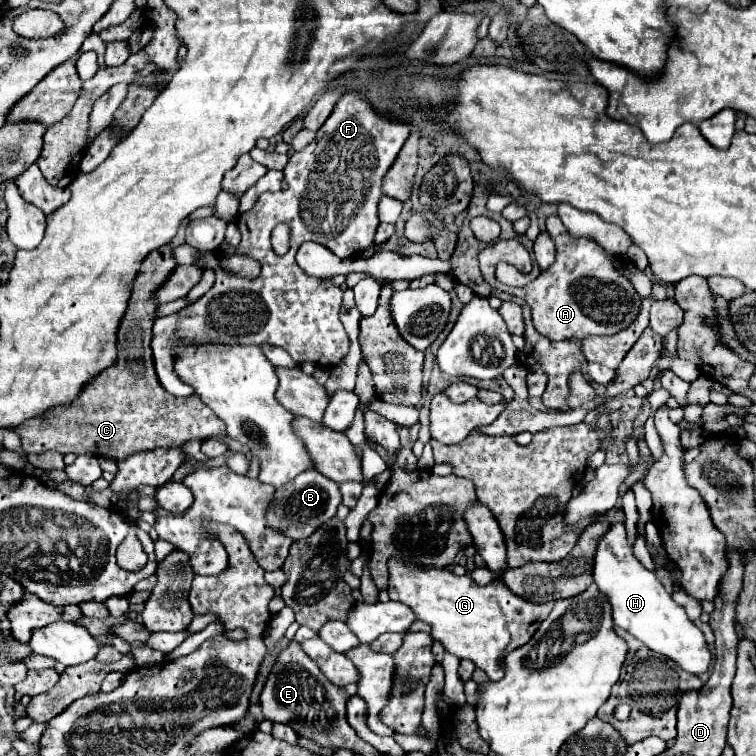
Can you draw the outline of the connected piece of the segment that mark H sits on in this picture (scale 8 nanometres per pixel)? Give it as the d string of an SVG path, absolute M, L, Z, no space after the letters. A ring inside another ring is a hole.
M618 522L600 536L596 544L592 576L600 594L606 596L612 606L612 620L616 626L630 632L654 652L672 658L690 674L702 674L708 670L712 656L708 652L704 634L688 620L684 608L672 600L670 592L656 578L656 574L644 568L644 564L632 554L624 524Z

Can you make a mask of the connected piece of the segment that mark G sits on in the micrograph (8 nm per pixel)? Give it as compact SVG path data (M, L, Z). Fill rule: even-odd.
M398 556L388 560L388 570L390 600L410 606L416 620L432 626L430 636L434 640L438 640L450 654L472 660L492 680L500 680L504 676L504 656L512 648L522 646L522 642L528 642L528 638L532 638L536 632L536 626L540 626L554 606L554 602L546 602L544 606L524 602L522 598L516 598L516 594L504 586L504 582L498 580L480 586L468 574L456 576L450 570L416 566Z

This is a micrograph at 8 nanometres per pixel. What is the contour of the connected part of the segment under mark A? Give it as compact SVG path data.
M558 216L546 218L546 232L556 242L554 264L522 288L508 288L508 294L522 298L532 310L534 328L550 340L582 336L612 336L626 330L638 316L642 298L608 258L606 250L590 238L572 238Z

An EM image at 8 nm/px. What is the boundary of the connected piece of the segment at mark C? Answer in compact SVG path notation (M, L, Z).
M162 246L160 250L150 252L132 280L130 288L130 300L128 308L120 320L118 332L116 332L116 350L118 358L112 366L102 370L98 376L94 376L76 396L66 406L54 406L50 408L44 416L40 418L28 418L20 426L12 428L20 436L22 450L24 454L40 454L46 450L56 450L60 454L74 452L78 454L92 454L92 456L108 456L108 458L128 458L134 452L140 450L154 450L160 448L160 442L186 442L190 438L202 440L202 438L216 438L216 436L226 436L226 426L220 422L220 418L200 400L200 396L192 394L188 398L172 398L172 394L164 394L162 386L156 382L156 372L152 370L152 350L150 350L150 340L152 340L152 322L154 322L154 312L156 304L152 302L152 294L160 284L168 278L168 274L174 270L176 262L172 258L172 248Z

